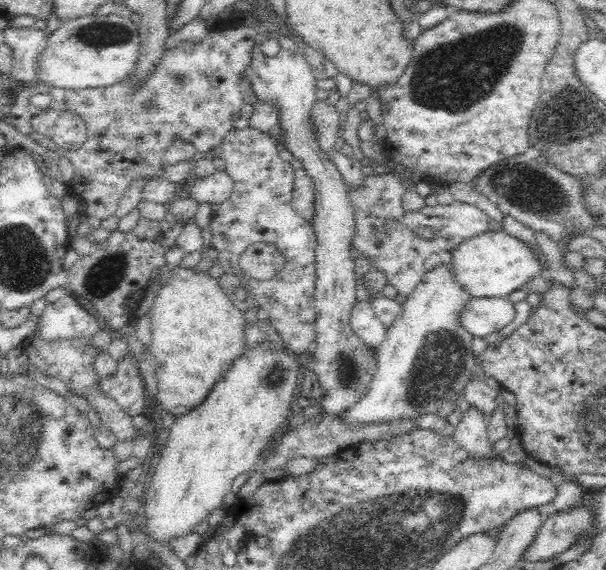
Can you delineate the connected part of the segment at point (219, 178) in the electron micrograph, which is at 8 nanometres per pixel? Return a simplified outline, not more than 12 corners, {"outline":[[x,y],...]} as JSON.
{"outline":[[227,171],[197,179],[188,194],[201,203],[219,204],[231,196]]}

